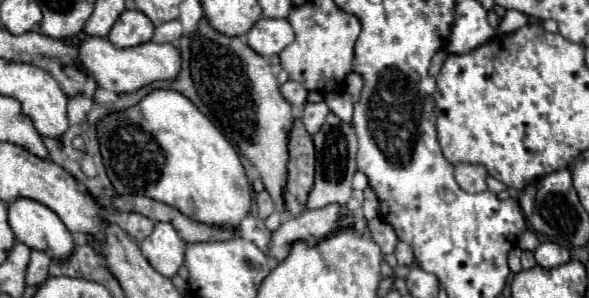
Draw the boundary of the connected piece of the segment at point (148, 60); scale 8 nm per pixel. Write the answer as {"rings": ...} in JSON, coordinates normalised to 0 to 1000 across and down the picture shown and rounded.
{"rings":[[[144,124],[134,144],[134,211],[148,232],[148,245],[154,245],[154,258],[161,258],[168,292],[195,312],[222,312],[260,272],[297,265],[307,238],[307,185],[294,151],[267,151],[253,138],[243,151],[202,164],[178,124]]]}

